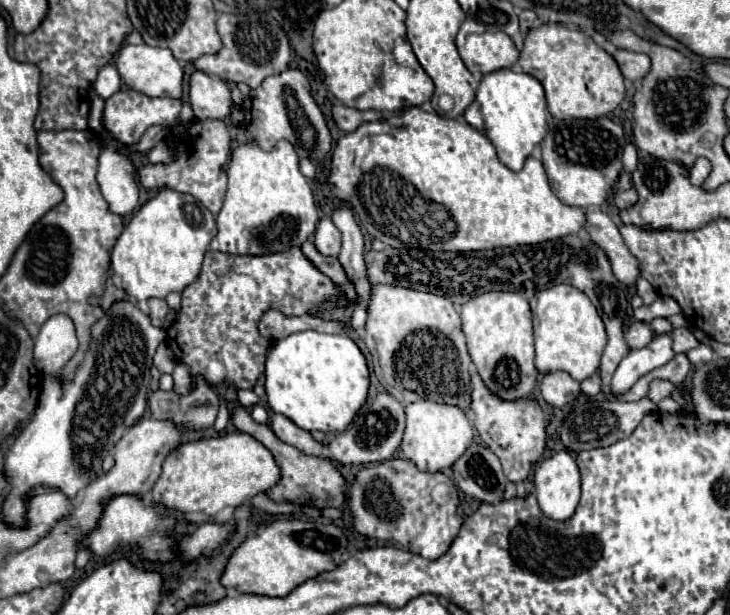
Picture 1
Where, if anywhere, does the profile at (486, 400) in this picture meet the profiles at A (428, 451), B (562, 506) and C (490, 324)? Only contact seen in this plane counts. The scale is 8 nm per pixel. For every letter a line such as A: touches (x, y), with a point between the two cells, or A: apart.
A: touches (474, 429)
B: touches (535, 465)
C: touches (494, 394)

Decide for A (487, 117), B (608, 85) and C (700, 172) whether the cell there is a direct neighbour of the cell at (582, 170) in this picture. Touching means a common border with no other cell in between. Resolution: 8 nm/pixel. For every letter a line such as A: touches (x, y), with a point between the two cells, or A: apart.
A: touches (545, 133)
B: touches (580, 118)
C: apart

